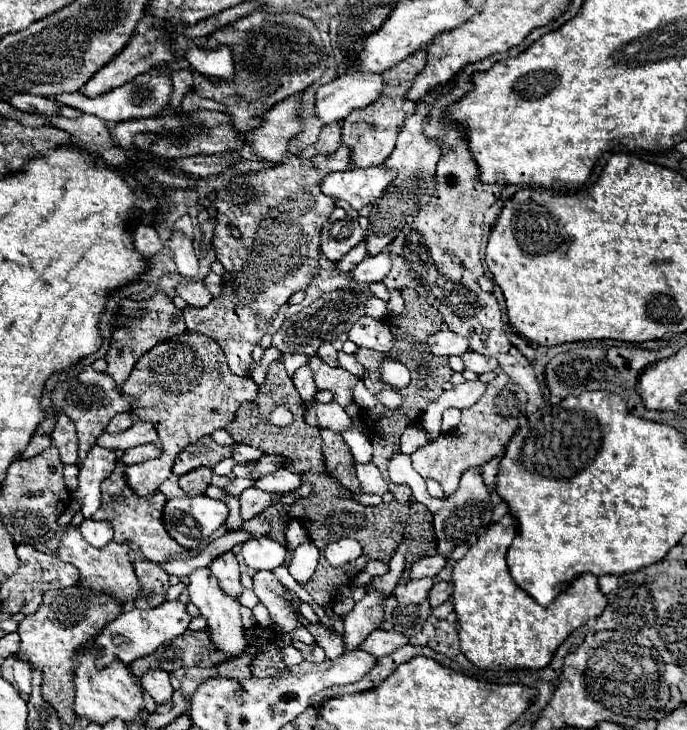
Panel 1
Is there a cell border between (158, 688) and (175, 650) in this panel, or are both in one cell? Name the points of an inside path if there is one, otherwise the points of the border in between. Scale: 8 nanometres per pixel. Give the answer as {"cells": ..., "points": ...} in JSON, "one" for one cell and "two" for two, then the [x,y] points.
{"cells":"two","points":[[141,679],[144,673],[147,673],[149,670],[154,669],[164,670],[170,674]]}

